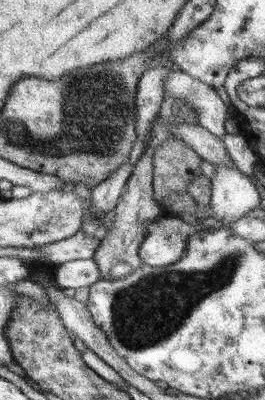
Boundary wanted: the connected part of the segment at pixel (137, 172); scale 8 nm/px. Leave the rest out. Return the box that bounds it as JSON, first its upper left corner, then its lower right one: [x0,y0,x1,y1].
[91,137,165,280]

